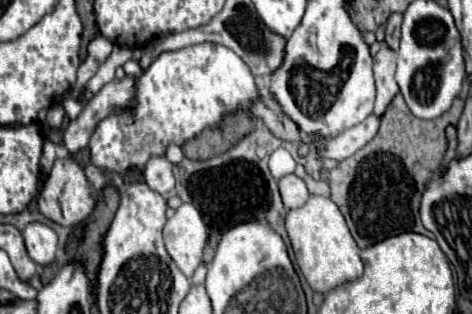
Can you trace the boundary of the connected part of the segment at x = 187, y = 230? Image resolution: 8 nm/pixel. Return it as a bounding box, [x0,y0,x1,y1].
[164,192,208,278]

